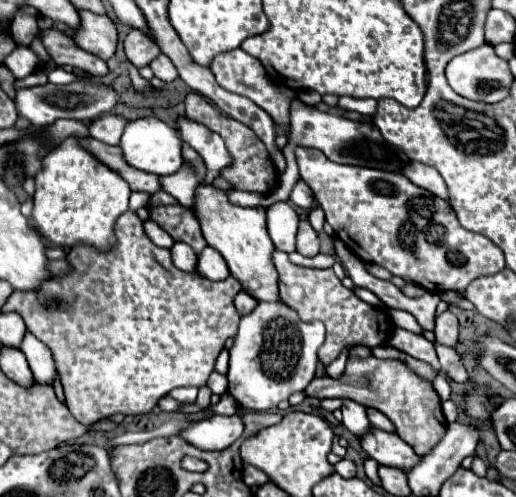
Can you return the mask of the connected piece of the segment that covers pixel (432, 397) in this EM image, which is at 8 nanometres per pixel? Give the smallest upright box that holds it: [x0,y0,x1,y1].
[305,355,447,455]

